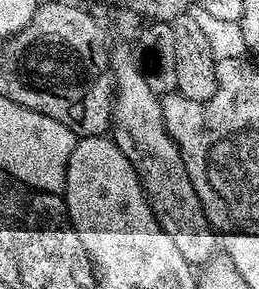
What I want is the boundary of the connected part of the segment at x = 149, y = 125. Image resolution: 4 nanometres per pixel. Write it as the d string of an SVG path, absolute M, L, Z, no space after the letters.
M125 44L112 45L111 48L111 71L113 74L113 123L112 127L117 128L115 139L119 150L131 162L135 174L141 180L141 189L145 191L145 197L149 199L149 205L153 211L154 218L159 222L159 226L175 242L175 246L183 253L183 258L194 266L204 266L218 255L219 236L213 227L209 224L207 214L199 202L199 194L195 194L195 186L191 186L191 174L187 174L185 157L179 154L179 146L171 138L167 126L163 122L163 110L161 109L162 97L157 96L157 88L154 85L148 85L146 81L141 80L137 57L134 49Z

